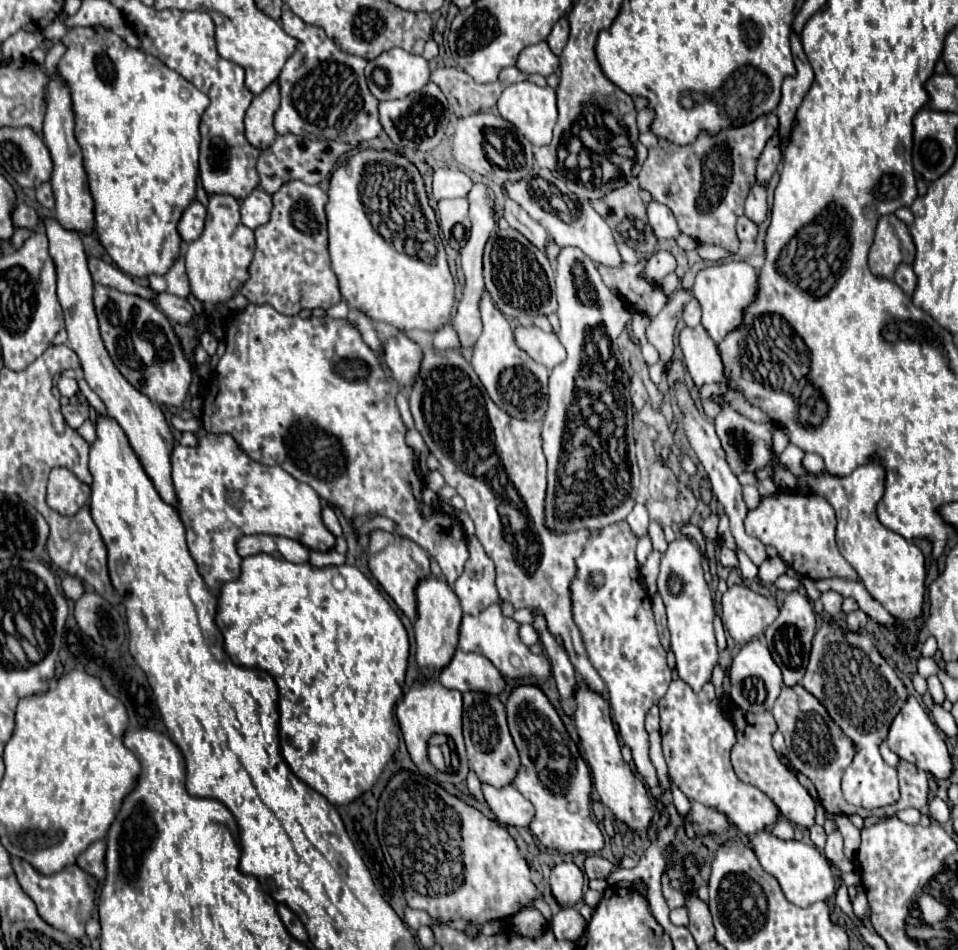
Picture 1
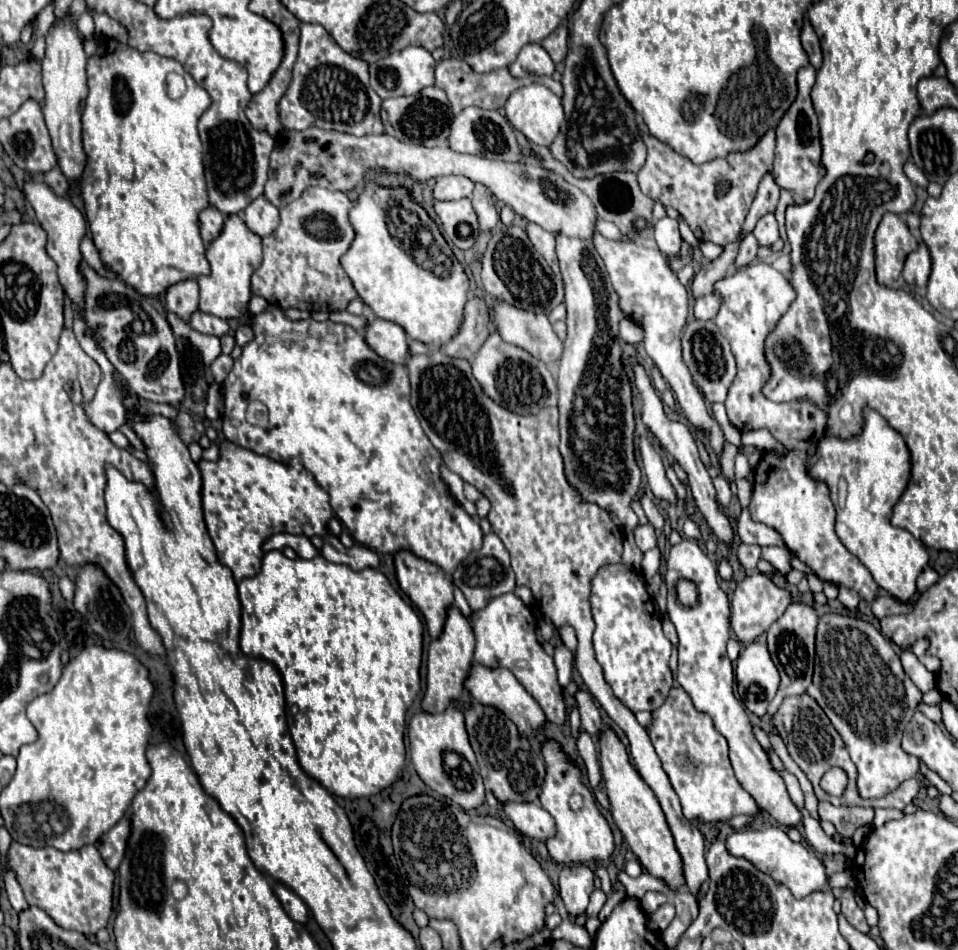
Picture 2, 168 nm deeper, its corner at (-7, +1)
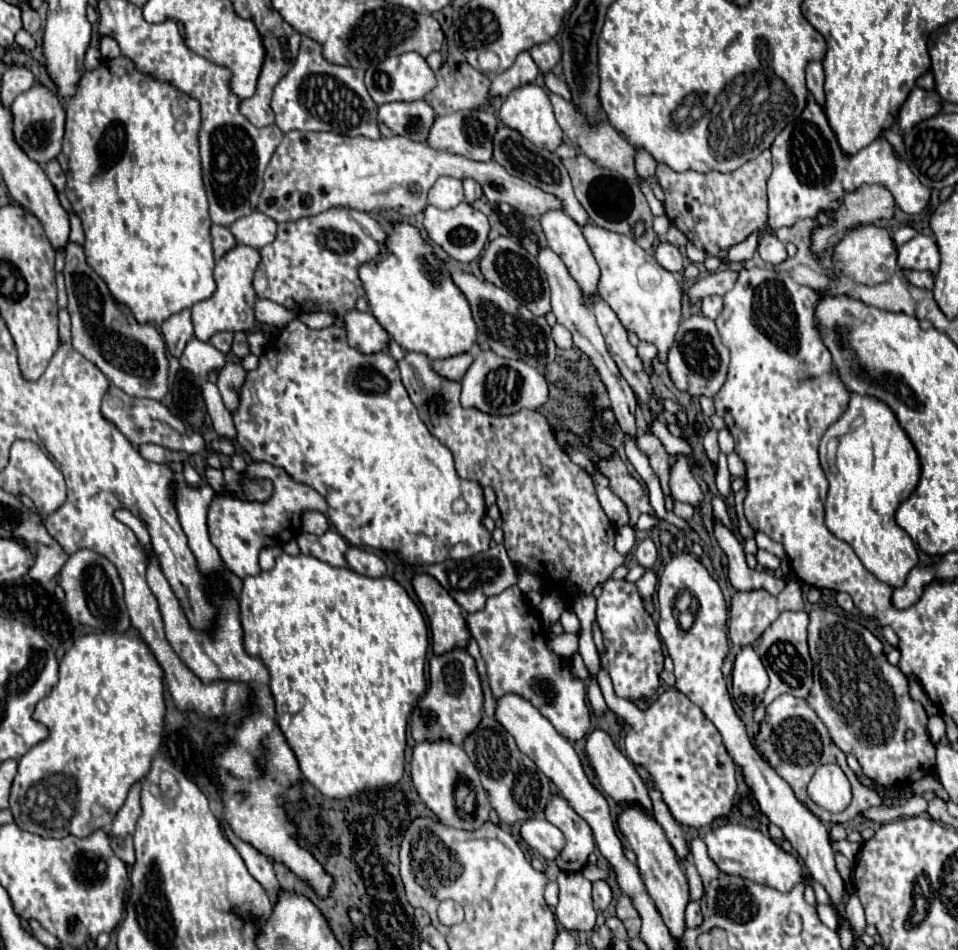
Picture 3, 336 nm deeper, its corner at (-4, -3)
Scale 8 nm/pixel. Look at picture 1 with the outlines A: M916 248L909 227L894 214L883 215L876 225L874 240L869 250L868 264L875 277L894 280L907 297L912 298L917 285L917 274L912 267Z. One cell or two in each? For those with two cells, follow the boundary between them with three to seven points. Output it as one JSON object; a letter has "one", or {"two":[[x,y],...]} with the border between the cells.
{"A":{"two":[[911,264],[902,262],[893,273],[894,279]]}}

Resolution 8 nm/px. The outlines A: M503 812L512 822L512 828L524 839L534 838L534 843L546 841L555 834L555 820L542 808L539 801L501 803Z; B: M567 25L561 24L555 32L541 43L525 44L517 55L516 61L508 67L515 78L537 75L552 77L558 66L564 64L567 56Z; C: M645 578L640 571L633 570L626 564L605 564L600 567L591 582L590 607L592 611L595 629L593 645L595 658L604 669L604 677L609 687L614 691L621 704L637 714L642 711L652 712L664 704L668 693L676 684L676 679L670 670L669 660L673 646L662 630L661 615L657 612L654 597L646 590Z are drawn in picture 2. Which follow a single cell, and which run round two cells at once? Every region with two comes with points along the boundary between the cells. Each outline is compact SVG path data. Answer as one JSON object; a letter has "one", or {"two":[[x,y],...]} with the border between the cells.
{"A":"one","B":{"two":[[541,42],[544,50],[557,66]]},"C":"one"}

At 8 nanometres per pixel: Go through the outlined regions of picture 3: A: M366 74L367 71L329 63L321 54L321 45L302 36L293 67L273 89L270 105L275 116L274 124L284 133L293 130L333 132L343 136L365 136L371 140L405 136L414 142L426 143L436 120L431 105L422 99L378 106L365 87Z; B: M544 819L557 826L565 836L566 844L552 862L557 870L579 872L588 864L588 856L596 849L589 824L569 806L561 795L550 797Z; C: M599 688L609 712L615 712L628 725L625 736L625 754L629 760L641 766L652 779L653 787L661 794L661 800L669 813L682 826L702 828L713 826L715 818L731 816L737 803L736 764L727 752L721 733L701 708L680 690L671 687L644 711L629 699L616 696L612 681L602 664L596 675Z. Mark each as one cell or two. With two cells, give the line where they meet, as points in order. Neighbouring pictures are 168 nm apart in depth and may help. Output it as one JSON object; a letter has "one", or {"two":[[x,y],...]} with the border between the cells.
{"A":{"two":[[378,106],[376,120],[382,136]]},"B":"one","C":"one"}

